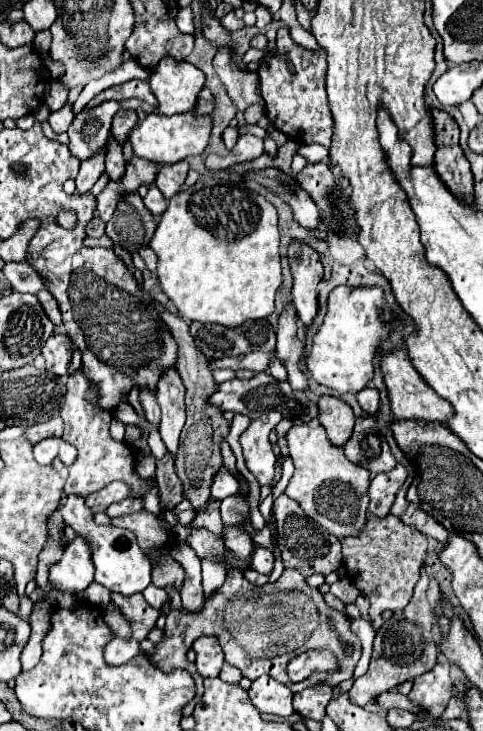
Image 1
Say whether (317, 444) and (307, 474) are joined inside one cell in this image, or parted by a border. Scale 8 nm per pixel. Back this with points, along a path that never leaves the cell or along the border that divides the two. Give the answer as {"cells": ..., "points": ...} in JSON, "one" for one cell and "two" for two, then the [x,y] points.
{"cells":"one","points":[[306,459]]}

